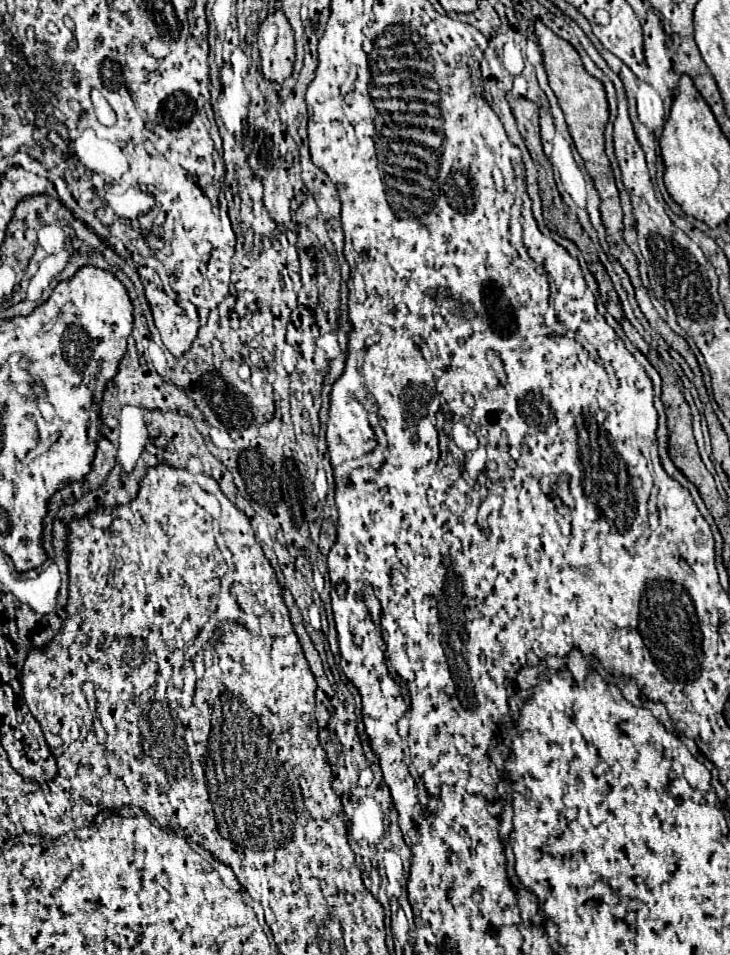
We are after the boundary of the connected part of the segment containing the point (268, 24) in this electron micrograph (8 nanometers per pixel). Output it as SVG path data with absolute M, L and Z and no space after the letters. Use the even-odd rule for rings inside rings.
M283 11L269 13L259 25L259 51L263 75L269 81L285 81L293 73L295 39Z

